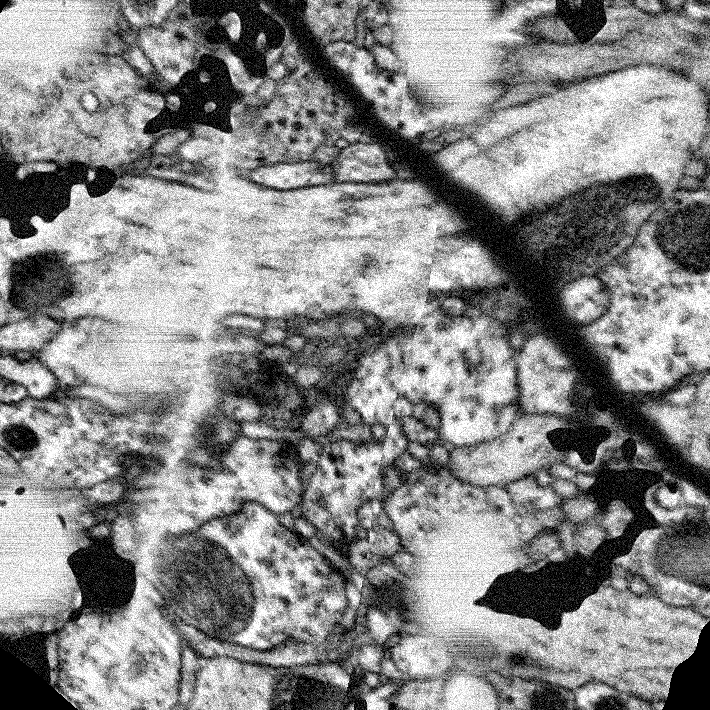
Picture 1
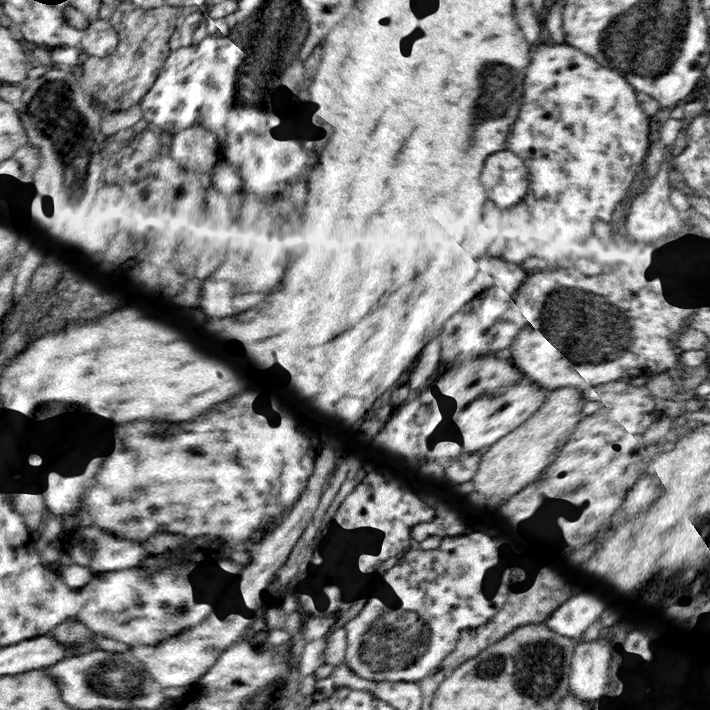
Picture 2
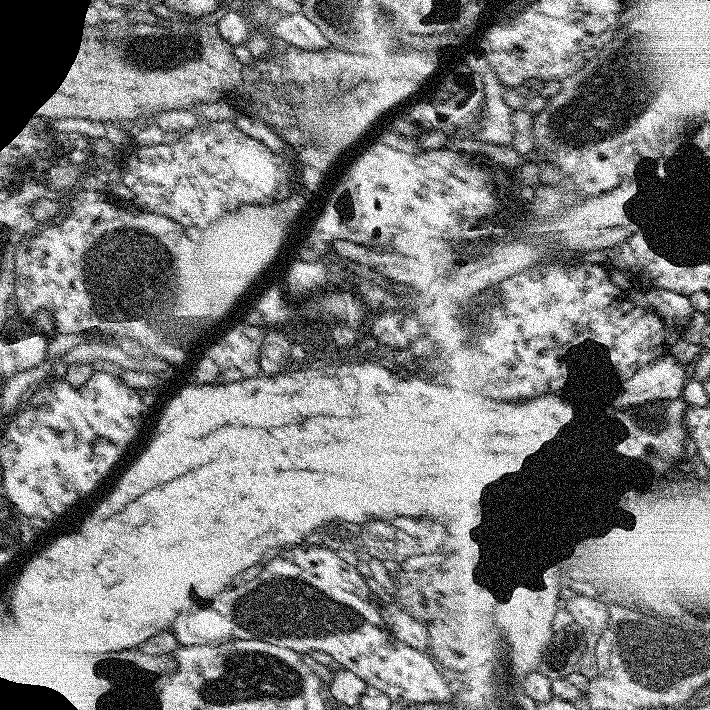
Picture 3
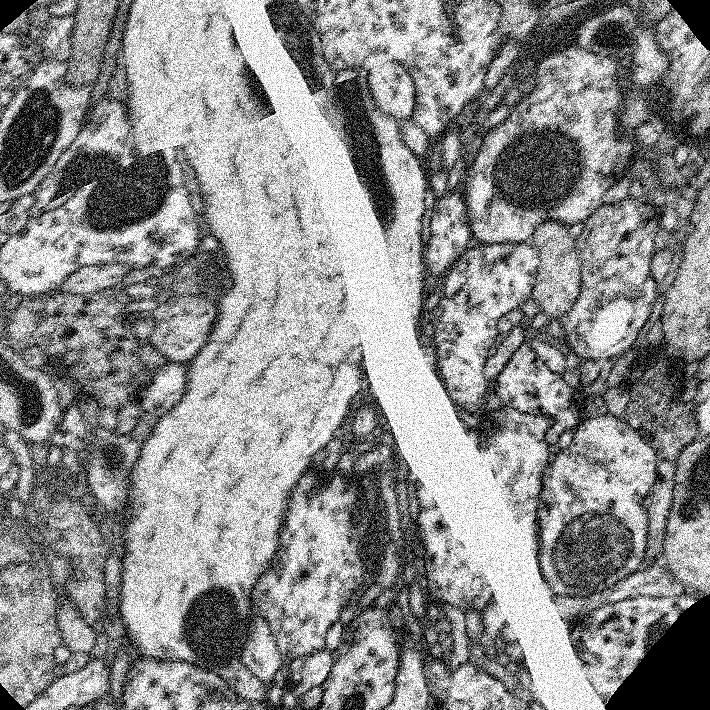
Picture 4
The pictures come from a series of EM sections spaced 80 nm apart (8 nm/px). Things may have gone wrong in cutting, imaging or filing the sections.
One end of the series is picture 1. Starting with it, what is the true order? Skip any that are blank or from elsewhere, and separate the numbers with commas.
1, 4, 2, 3

